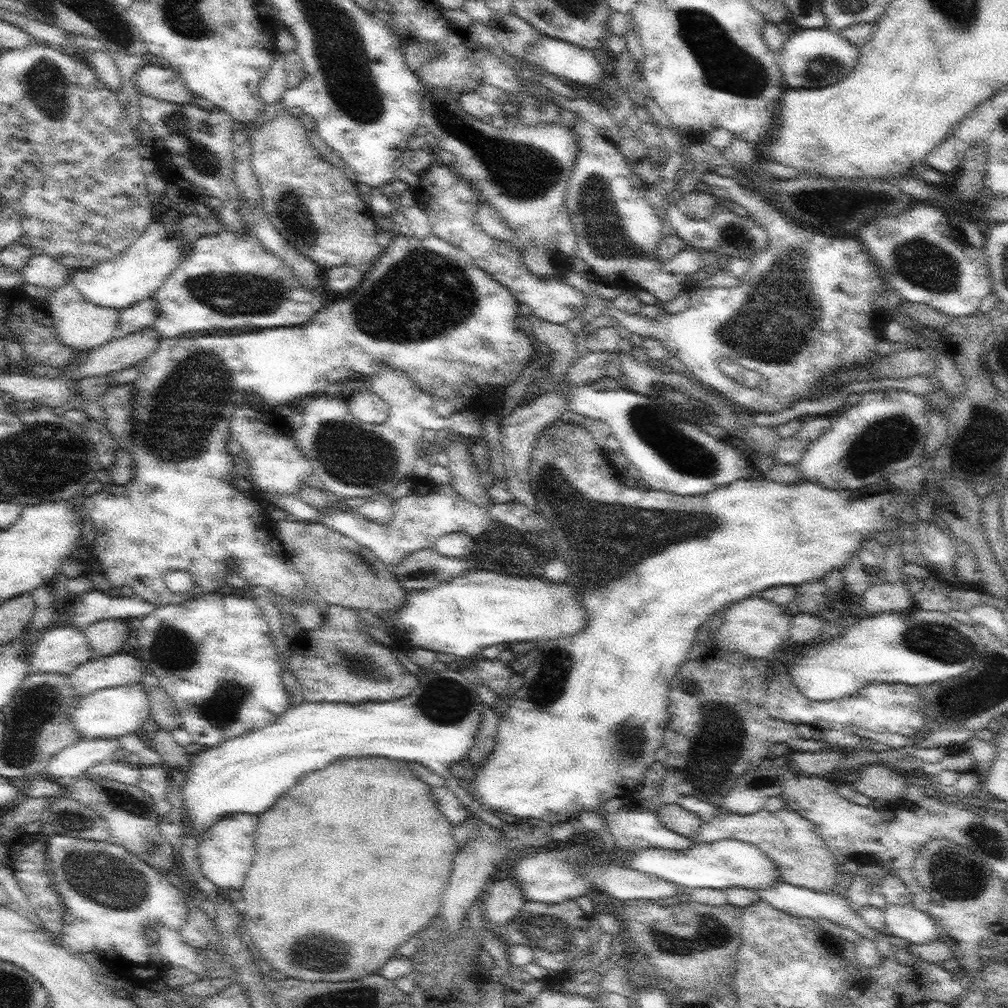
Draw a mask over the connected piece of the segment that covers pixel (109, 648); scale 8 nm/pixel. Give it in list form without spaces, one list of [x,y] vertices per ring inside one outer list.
[[[116,618],[92,622],[86,630],[88,644],[92,646],[92,657],[110,656],[113,653],[120,653],[122,646],[127,642],[130,633],[133,632],[130,624],[120,622]]]

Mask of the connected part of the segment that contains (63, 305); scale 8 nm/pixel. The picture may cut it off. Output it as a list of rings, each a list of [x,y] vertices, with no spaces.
[[[72,282],[57,288],[50,297],[49,302],[50,318],[56,326],[56,336],[64,346],[70,346],[78,353],[87,353],[92,349],[98,348],[112,338],[115,338],[116,329],[118,329],[118,319],[120,312],[118,308],[108,308],[108,306],[98,306],[86,300]]]

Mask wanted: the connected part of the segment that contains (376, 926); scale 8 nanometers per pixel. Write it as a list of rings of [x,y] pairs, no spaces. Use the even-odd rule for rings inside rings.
[[[342,758],[330,766],[302,776],[287,793],[280,796],[272,808],[258,814],[256,856],[244,881],[241,894],[244,925],[260,955],[272,966],[272,971],[284,974],[286,979],[310,982],[351,982],[379,974],[384,964],[395,957],[400,946],[422,933],[441,913],[444,891],[454,870],[459,846],[454,838],[454,824],[438,808],[432,786],[408,770],[404,762],[384,758]]]

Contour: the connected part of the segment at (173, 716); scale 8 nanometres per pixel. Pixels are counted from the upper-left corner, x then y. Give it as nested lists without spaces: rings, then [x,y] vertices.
[[[152,686],[147,688],[146,694],[148,694],[148,700],[150,700],[150,722],[158,724],[161,729],[168,732],[182,726],[174,701],[162,687]]]

